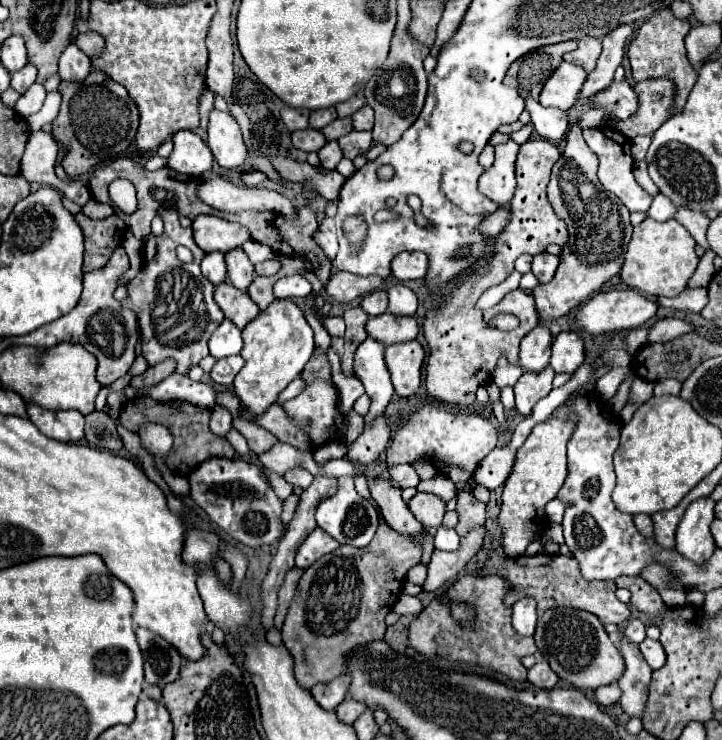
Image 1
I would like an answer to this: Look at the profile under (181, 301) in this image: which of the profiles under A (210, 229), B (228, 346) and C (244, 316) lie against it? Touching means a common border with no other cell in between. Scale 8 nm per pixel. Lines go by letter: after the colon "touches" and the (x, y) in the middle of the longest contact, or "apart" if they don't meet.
A: touches (195, 241)
B: touches (211, 335)
C: touches (217, 303)

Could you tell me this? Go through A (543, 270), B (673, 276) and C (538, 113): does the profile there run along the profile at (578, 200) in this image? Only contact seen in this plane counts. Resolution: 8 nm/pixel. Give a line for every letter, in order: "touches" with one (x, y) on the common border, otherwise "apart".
A: touches (552, 276)
B: touches (626, 251)
C: touches (568, 127)

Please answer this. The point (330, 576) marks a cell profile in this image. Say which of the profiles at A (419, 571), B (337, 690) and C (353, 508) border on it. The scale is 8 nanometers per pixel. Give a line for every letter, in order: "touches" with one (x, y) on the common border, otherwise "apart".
A: touches (409, 570)
B: touches (328, 680)
C: touches (366, 544)

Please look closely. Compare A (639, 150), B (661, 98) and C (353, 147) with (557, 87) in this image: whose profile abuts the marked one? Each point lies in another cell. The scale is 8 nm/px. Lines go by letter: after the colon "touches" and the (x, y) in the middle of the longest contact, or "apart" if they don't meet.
A: apart
B: apart
C: apart

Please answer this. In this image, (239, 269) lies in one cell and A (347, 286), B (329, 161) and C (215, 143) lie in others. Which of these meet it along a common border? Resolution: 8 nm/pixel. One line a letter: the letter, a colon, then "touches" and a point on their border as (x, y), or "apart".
A: apart
B: apart
C: apart

